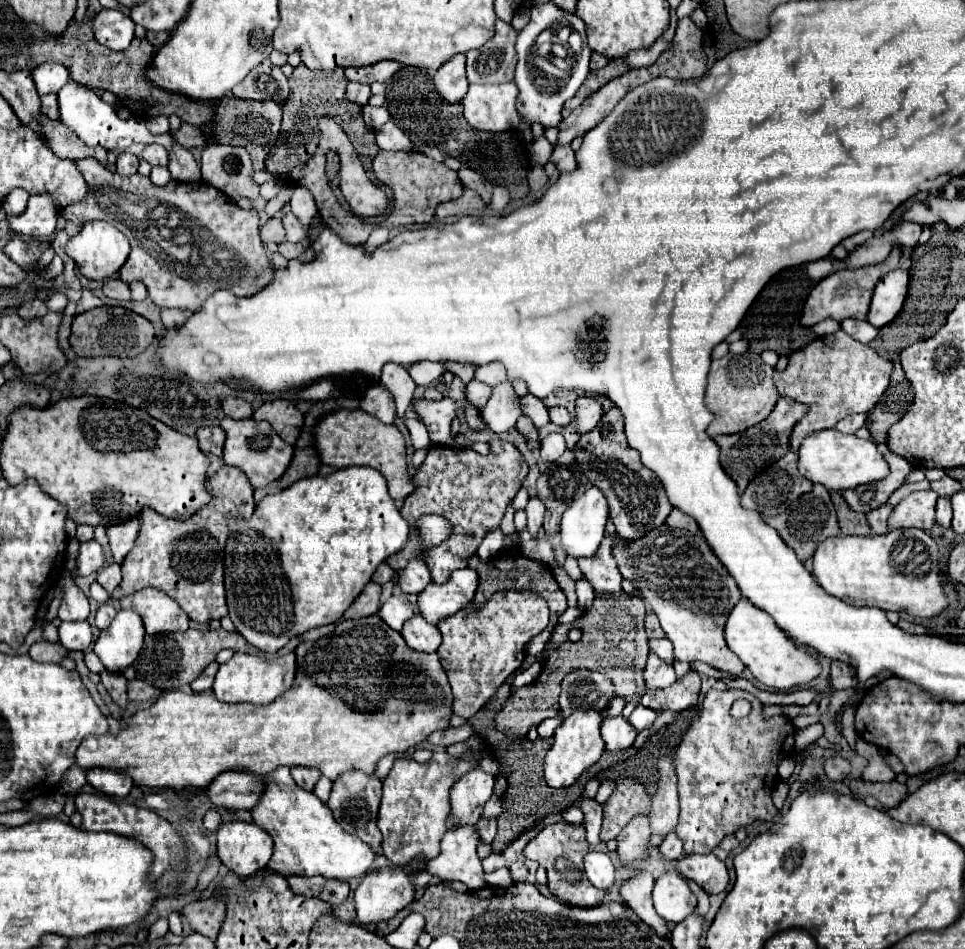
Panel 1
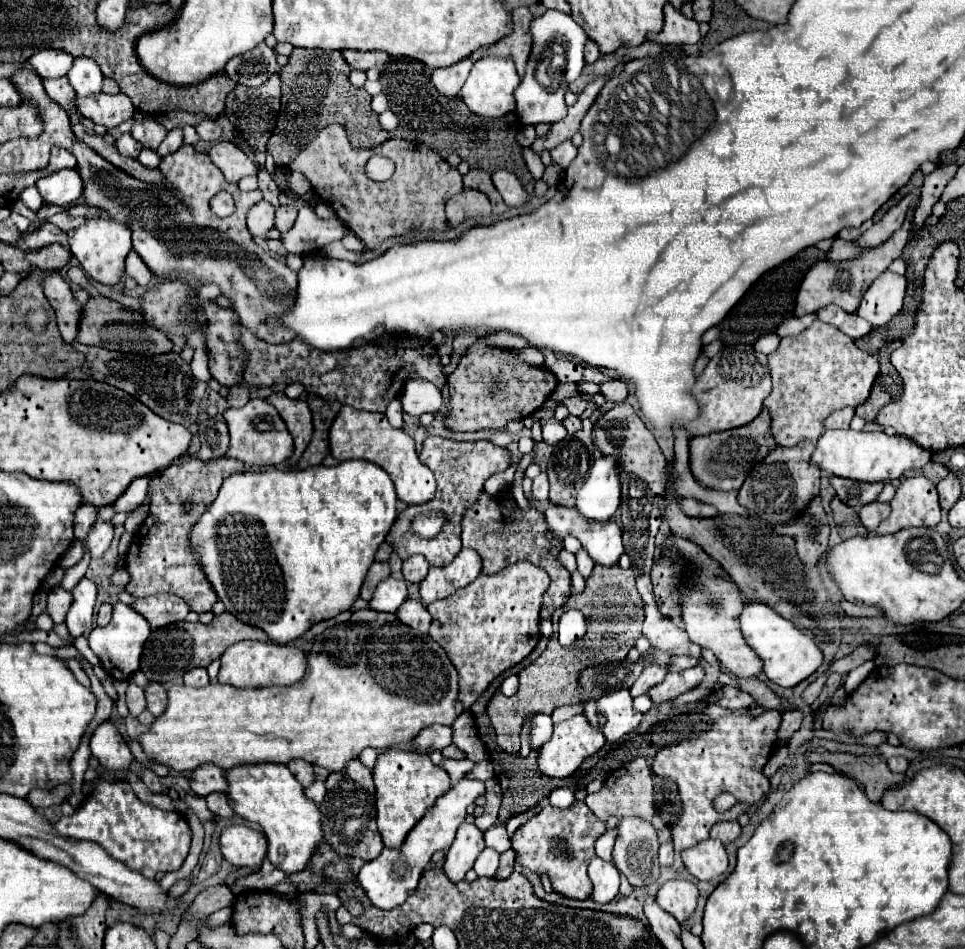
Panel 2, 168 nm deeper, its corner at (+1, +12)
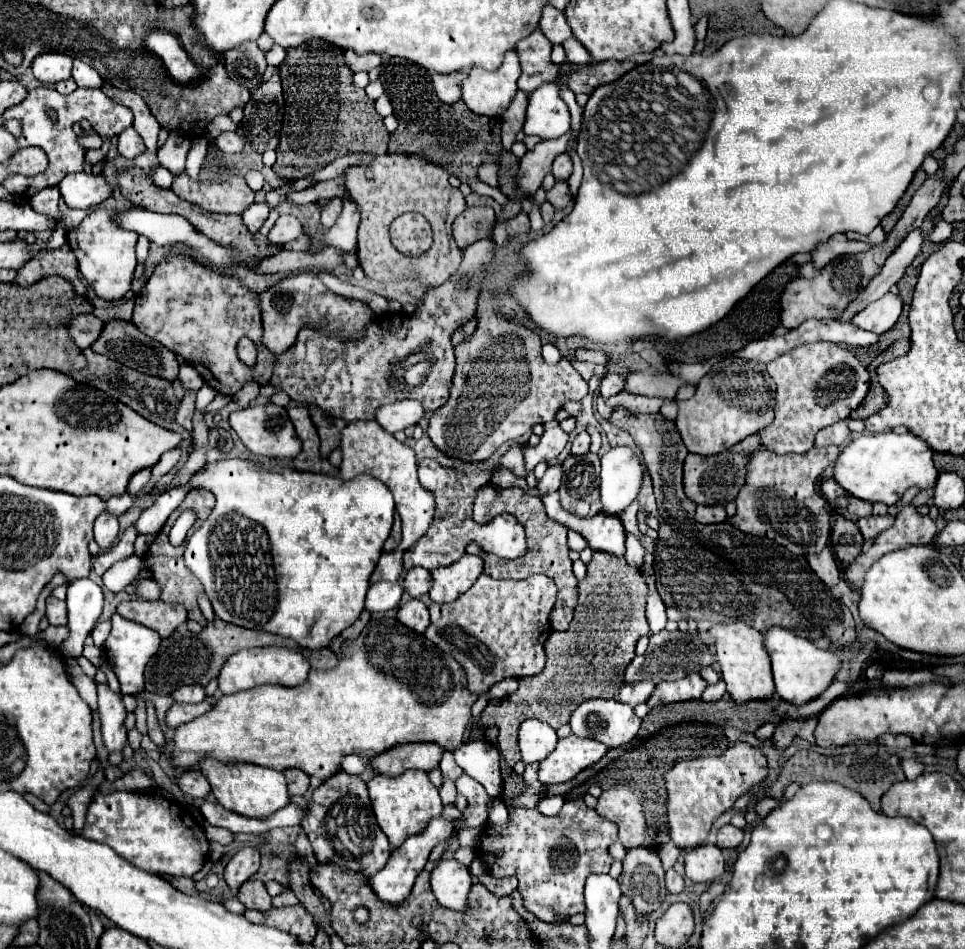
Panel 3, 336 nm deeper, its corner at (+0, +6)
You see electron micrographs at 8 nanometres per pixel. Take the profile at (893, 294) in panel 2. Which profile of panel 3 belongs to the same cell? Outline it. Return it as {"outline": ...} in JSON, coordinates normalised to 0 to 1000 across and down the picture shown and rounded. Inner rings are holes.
{"outline":[[[920,308],[914,314],[910,314],[908,318],[899,320],[893,329],[889,329],[883,335],[883,339],[891,348],[902,348],[902,350],[908,350],[908,352],[916,352],[918,348],[922,348],[928,341],[933,329],[935,329],[933,312]]]}

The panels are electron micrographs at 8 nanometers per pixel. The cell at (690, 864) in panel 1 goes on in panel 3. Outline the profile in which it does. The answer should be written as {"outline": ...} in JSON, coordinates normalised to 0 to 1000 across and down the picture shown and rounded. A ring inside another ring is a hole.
{"outline":[[[725,889],[711,898],[709,913],[717,929],[738,929],[750,919],[750,902],[744,891]]]}

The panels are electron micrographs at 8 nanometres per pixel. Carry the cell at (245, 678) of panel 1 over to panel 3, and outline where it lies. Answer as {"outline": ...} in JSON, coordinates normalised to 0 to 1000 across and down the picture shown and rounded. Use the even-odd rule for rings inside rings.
{"outline":[[[276,681],[276,683],[257,683],[249,685],[242,691],[236,693],[232,700],[228,712],[226,712],[226,725],[230,731],[242,731],[251,727],[265,725],[269,721],[290,721],[290,723],[311,723],[321,708],[319,695],[298,683],[288,683],[288,681]]]}

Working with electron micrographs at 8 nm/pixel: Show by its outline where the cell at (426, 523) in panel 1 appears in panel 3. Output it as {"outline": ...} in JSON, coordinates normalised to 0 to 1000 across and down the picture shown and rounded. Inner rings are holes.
{"outline":[[[427,599],[419,609],[419,620],[427,630],[435,630],[446,624],[448,607],[441,599]]]}

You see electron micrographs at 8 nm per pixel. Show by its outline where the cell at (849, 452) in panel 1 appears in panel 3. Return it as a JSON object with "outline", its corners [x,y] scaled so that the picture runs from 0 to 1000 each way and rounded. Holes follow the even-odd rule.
{"outline":[[[893,457],[883,464],[877,472],[873,472],[866,491],[864,491],[864,506],[883,523],[897,527],[897,529],[916,529],[918,533],[926,533],[941,514],[962,516],[970,512],[972,495],[966,487],[964,470],[947,459],[941,457]]]}

